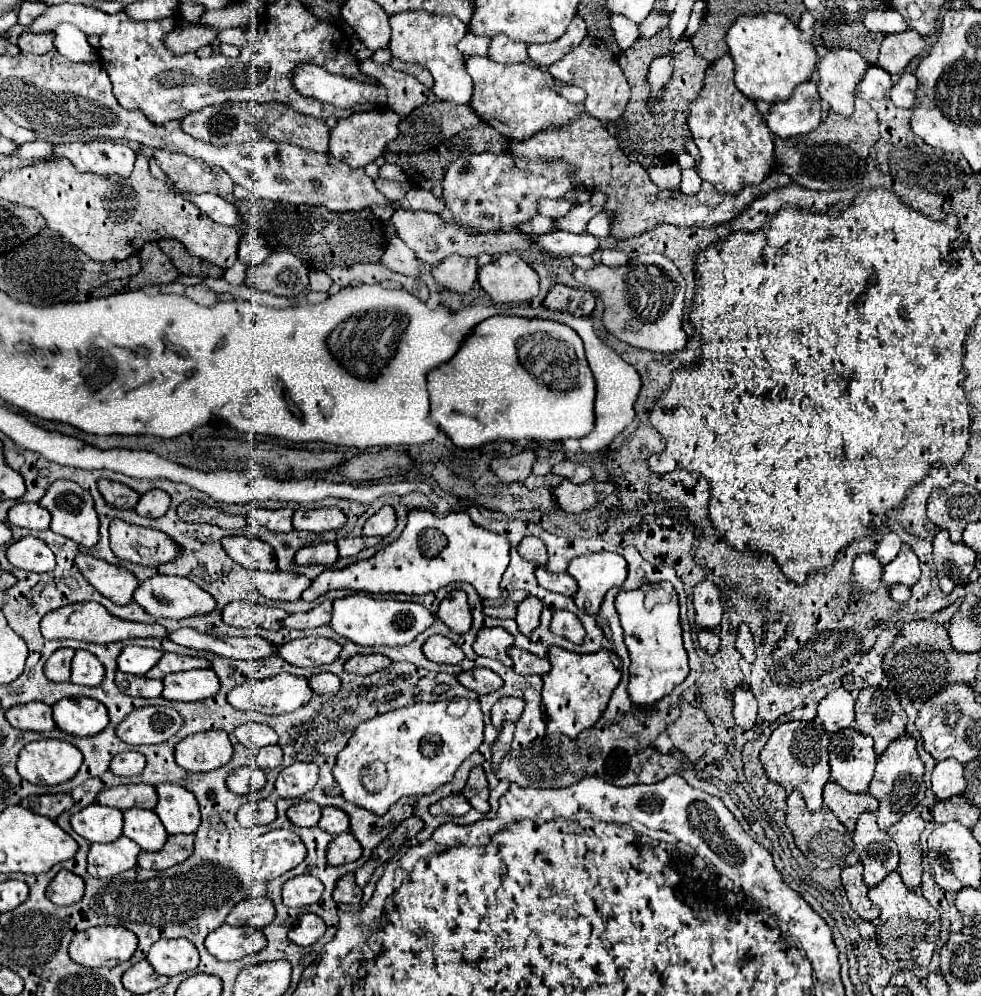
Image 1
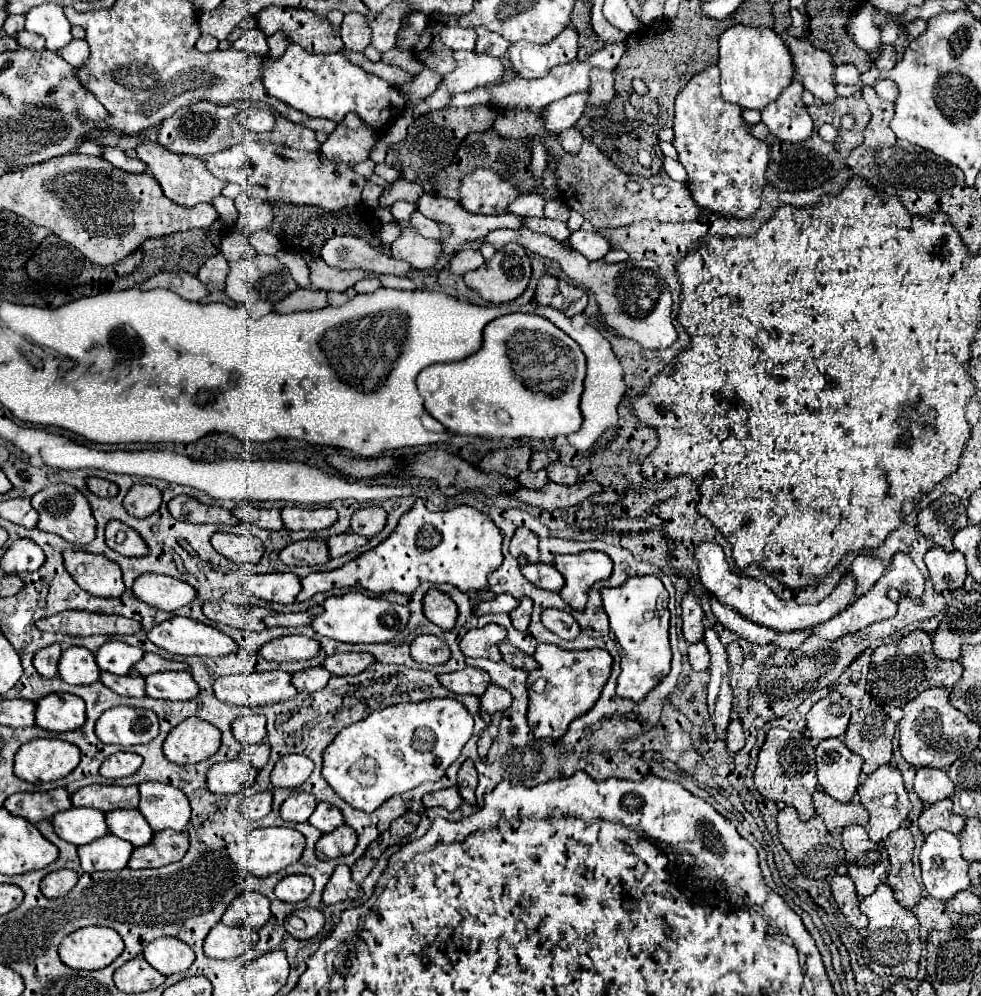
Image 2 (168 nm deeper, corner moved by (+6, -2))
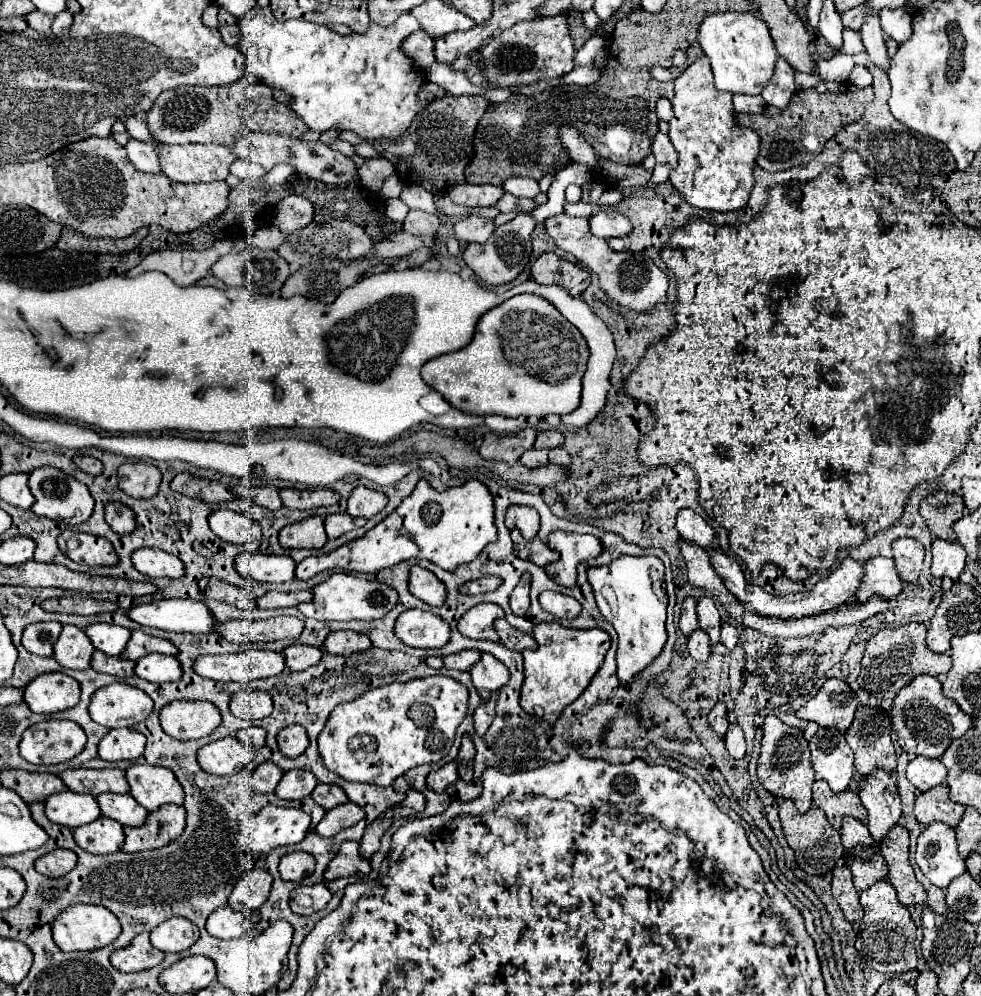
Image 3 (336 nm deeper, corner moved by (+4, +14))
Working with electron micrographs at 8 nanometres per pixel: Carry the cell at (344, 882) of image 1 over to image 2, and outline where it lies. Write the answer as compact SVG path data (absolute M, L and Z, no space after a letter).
M340 864L336 866L330 882L326 884L324 888L324 894L322 894L322 904L338 904L338 902L344 902L352 896L352 878L350 878L350 868Z

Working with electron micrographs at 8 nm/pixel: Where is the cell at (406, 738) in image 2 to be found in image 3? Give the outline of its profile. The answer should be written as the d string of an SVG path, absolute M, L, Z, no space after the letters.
M428 676L374 688L332 710L318 736L318 752L324 766L344 780L390 786L410 768L436 764L448 754L456 728L466 716L466 704L468 688L446 676Z

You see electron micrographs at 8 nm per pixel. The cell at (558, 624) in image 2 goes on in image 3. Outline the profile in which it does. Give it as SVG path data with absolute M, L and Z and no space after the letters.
M550 590L540 594L540 604L544 610L552 612L556 618L568 618L568 620L578 616L578 612L582 610L582 606L576 598L560 594L560 592L550 592Z

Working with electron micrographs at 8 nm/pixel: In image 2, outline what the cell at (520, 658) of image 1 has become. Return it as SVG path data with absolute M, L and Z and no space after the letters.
M502 642L502 644L500 644L500 652L502 652L502 656L504 656L504 662L510 664L510 666L514 666L514 668L520 668L520 670L524 670L524 672L530 672L530 670L536 670L536 668L538 668L538 662L536 662L532 656L524 654L522 650L514 648L514 646L508 644L508 642Z

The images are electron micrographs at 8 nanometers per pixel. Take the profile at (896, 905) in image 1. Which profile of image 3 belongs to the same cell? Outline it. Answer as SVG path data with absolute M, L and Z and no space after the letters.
M880 880L872 888L860 892L860 904L864 908L864 918L850 926L850 940L854 940L854 948L858 948L858 956L868 960L870 968L882 974L902 974L916 968L916 926L910 918L906 906L898 904L894 886L886 880Z

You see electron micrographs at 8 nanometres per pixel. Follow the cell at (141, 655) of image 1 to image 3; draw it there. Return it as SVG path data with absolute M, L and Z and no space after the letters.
M90 624L84 632L92 646L108 656L120 656L126 648L126 640L130 640L130 630L114 624Z

